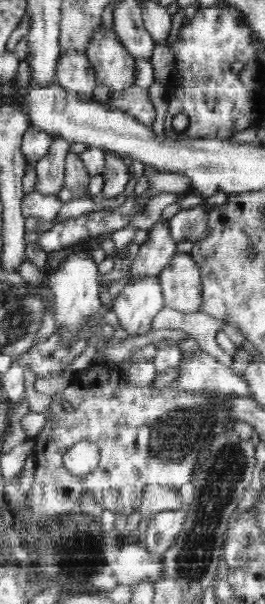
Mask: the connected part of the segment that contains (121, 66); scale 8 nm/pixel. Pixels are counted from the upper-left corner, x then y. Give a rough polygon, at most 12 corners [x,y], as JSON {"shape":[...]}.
{"shape":[[105,27],[91,33],[85,55],[115,93],[131,87],[135,56]]}

